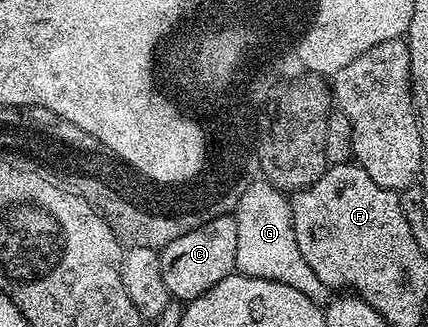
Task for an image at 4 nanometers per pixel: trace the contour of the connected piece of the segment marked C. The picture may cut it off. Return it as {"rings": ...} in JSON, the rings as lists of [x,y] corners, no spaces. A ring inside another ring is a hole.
{"rings":[[[229,214],[220,215],[206,224],[173,240],[158,255],[160,272],[164,272],[164,288],[168,288],[171,299],[183,304],[196,300],[208,292],[220,280],[235,273],[236,264],[236,220]]]}

